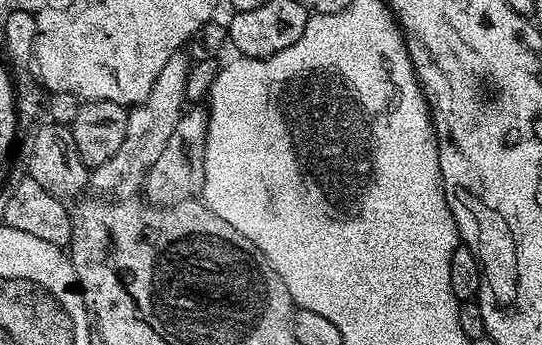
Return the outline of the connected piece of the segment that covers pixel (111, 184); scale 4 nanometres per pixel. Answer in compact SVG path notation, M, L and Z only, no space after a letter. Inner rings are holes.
M185 50L172 53L164 69L160 69L156 85L152 85L152 93L148 93L148 97L144 97L144 101L127 114L126 132L120 149L116 149L116 153L108 157L108 161L91 170L89 186L95 187L99 196L121 201L133 199L143 190L148 169L152 169L152 165L156 165L156 160L160 158L160 153L164 153L172 132L176 130L176 121L180 121L187 106L186 82L191 62Z

